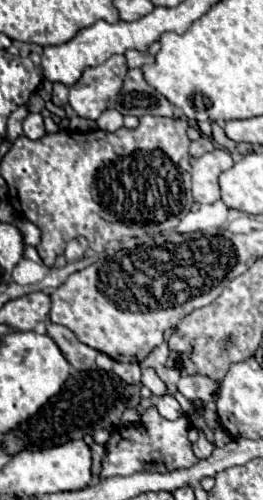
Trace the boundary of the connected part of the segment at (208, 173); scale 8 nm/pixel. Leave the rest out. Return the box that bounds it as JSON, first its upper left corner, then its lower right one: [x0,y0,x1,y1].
[193,148,233,204]

